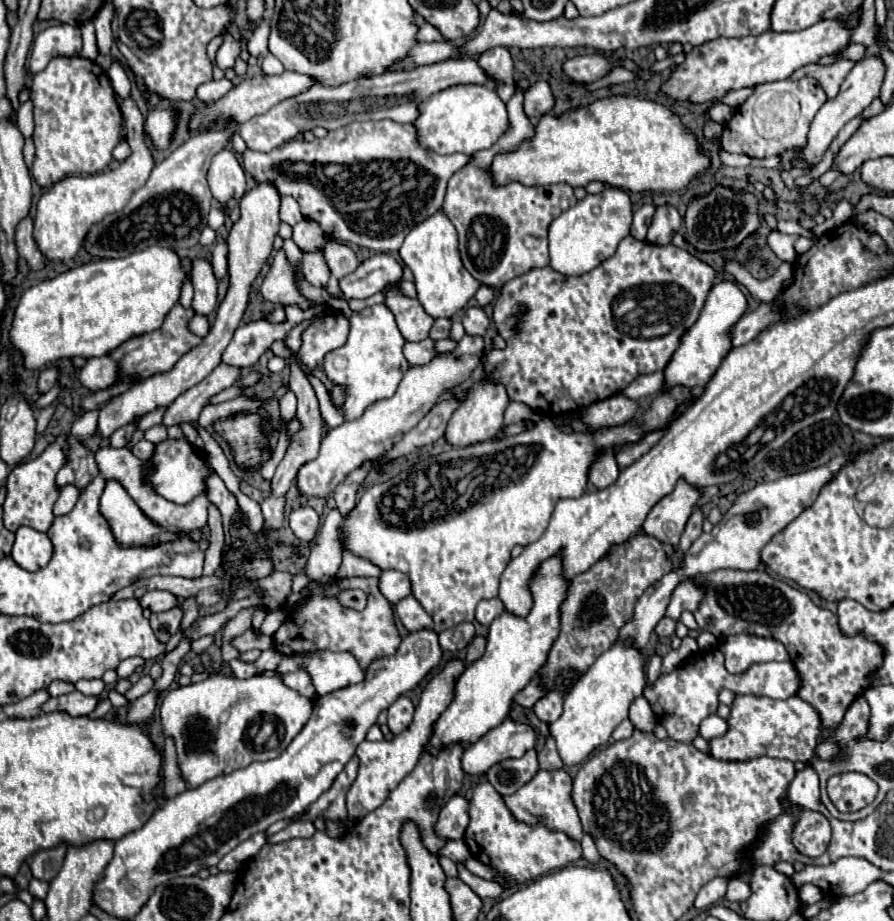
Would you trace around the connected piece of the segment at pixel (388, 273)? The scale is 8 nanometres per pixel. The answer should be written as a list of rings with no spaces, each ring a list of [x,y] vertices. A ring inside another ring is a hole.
[[[378,253],[364,259],[358,269],[340,279],[340,293],[342,299],[366,299],[384,289],[388,283],[396,283],[402,277],[400,263],[388,255]]]

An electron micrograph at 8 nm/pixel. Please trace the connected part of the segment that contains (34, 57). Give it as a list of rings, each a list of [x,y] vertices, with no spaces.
[[[54,25],[44,29],[36,39],[30,53],[30,73],[42,71],[56,55],[74,57],[82,49],[82,35],[78,27]]]

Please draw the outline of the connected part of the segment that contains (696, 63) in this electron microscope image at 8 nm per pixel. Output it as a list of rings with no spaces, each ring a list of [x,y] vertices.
[[[822,19],[808,29],[794,33],[768,31],[758,37],[720,37],[712,43],[694,47],[686,55],[686,61],[676,67],[672,77],[666,81],[664,91],[674,99],[688,99],[692,103],[712,103],[732,89],[786,79],[792,71],[808,63],[816,63],[822,55],[830,55],[844,49],[846,43],[850,43],[852,31],[854,29],[848,27],[848,23],[842,19]]]

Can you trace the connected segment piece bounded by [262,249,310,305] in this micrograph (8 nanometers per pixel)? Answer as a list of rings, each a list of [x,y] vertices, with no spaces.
[[[282,249],[276,253],[276,257],[272,261],[272,269],[268,271],[268,275],[262,283],[262,295],[266,301],[276,303],[276,305],[310,303],[300,295],[298,287],[294,285],[294,273],[292,273]]]

